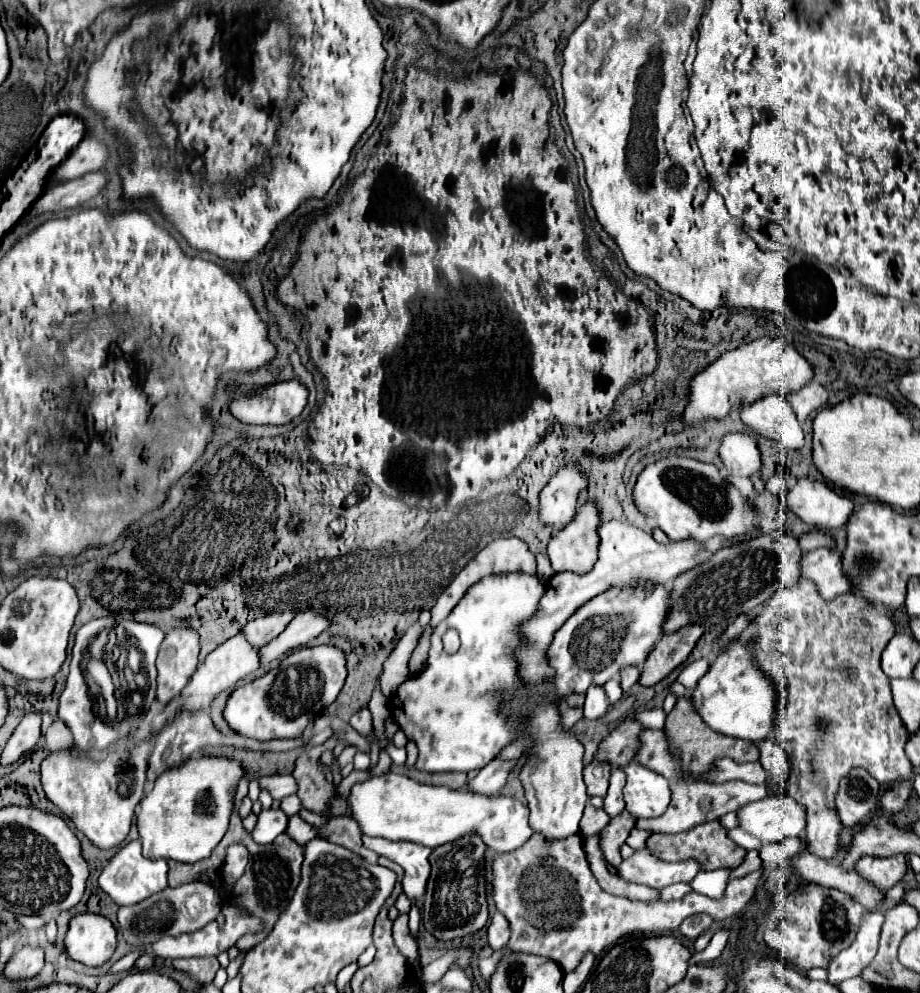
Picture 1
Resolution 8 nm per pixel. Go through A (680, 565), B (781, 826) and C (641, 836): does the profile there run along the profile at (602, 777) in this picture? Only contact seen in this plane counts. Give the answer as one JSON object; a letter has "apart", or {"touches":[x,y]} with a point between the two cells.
{"A":{"touches":[584,782]},"B":"apart","C":"apart"}

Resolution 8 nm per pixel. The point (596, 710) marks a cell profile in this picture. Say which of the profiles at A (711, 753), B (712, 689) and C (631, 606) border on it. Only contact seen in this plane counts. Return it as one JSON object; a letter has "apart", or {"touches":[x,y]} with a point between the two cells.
{"A":"apart","B":"apart","C":{"touches":[591,686]}}

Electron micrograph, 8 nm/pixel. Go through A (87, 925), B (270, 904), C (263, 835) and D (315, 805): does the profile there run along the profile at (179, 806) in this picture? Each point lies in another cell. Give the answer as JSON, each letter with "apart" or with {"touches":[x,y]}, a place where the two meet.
{"A":"apart","B":{"touches":[211,851]},"C":"apart","D":"apart"}

